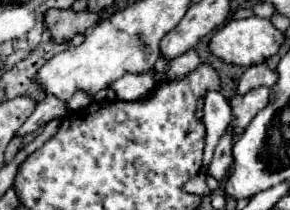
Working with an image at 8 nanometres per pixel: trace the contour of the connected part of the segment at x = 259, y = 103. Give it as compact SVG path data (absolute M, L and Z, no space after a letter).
M256 87L256 89L250 89L246 95L240 95L240 93L232 95L232 99L230 99L232 123L230 125L236 135L240 135L248 127L252 117L264 105L268 105L268 93L270 93L268 87Z

